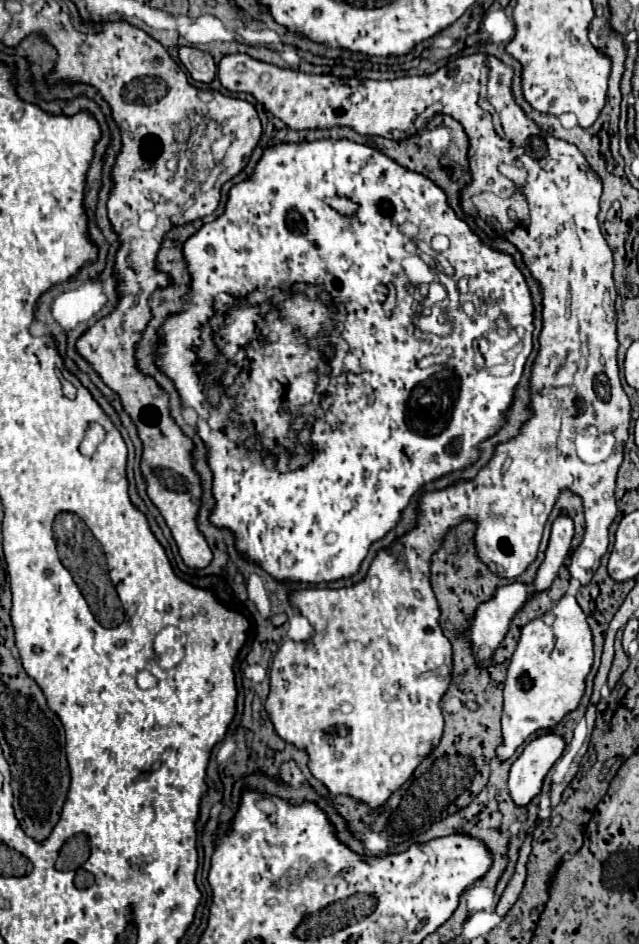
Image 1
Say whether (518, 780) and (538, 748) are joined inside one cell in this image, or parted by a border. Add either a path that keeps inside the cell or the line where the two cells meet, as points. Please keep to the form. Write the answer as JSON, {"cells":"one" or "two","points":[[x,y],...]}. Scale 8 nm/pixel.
{"cells":"one","points":[[517,769]]}

